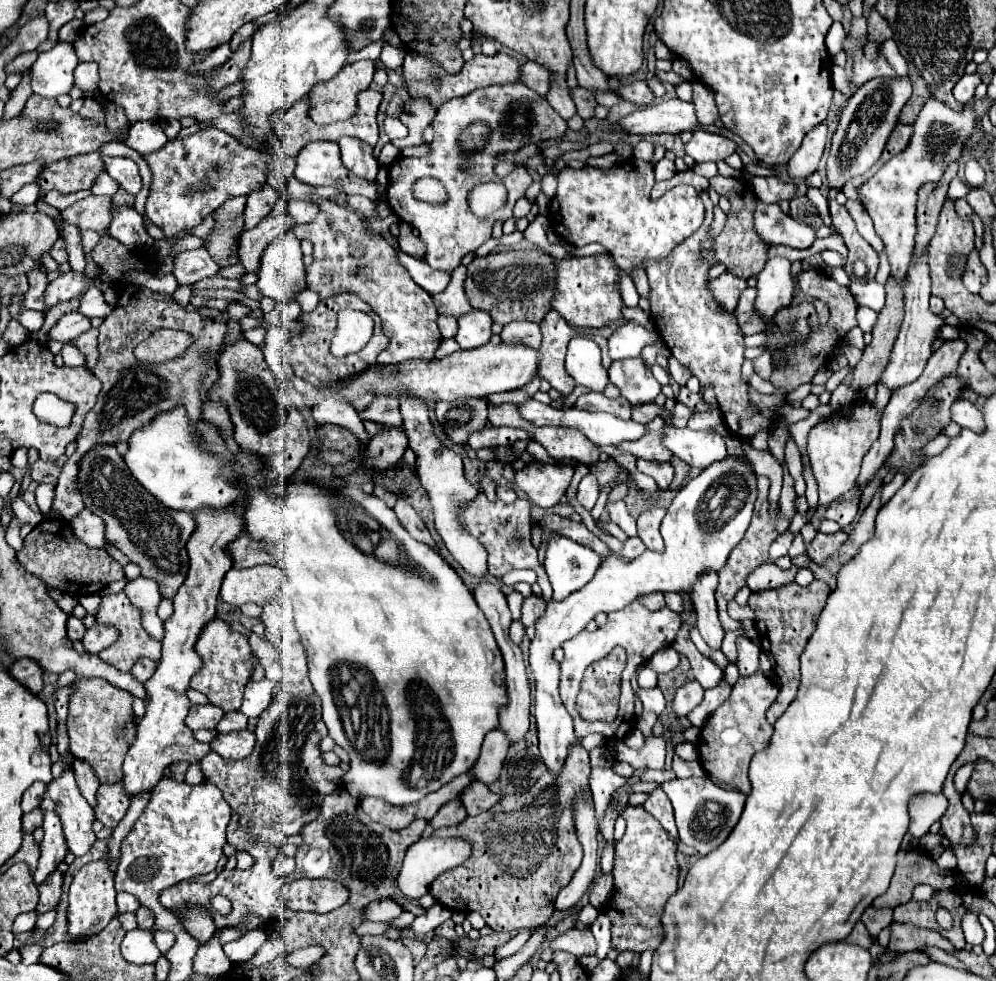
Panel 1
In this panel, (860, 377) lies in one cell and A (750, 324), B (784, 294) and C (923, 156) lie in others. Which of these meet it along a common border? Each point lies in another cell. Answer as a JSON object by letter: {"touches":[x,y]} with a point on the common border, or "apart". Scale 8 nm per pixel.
{"A":"apart","B":"apart","C":{"touches":[897,278]}}

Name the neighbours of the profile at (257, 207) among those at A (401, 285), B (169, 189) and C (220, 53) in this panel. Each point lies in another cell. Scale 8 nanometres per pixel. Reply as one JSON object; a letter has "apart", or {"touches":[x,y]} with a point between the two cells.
{"A":{"touches":[272,186]},"B":{"touches":[256,188]},"C":"apart"}

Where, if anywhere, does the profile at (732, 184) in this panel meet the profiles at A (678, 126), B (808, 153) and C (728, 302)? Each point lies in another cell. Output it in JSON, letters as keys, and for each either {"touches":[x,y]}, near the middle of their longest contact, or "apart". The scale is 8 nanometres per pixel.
{"A":"apart","B":"apart","C":{"touches":[736,274]}}

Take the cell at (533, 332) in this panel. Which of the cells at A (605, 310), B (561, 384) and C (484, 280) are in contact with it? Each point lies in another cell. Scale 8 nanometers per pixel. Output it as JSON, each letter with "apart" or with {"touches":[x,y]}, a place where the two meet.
{"A":"apart","B":{"touches":[541,336]},"C":{"touches":[522,320]}}

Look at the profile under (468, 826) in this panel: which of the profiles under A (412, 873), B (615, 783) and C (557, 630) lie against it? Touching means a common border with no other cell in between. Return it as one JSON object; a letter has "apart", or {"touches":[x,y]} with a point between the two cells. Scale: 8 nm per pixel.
{"A":{"touches":[457,865]},"B":{"touches":[589,783]},"C":{"touches":[564,760]}}

